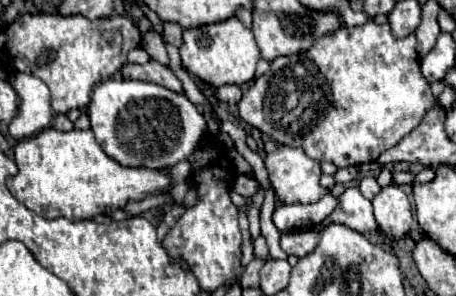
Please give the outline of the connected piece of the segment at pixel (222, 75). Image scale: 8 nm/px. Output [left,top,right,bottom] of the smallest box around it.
[180,17,260,85]

